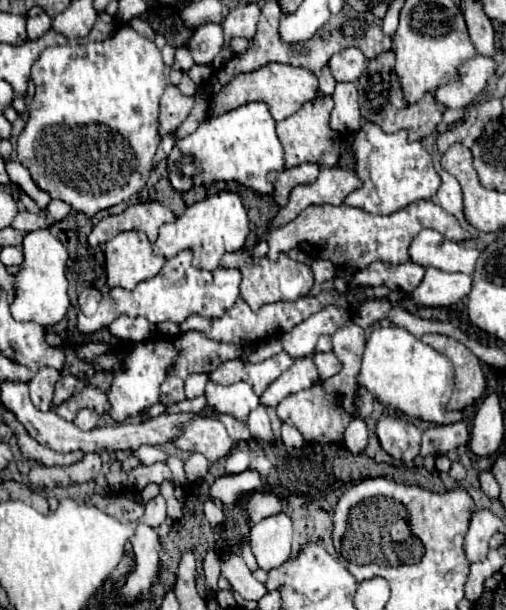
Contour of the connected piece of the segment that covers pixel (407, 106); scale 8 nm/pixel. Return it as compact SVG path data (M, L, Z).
M394 51L380 53L378 57L368 61L368 67L364 75L358 79L358 91L360 91L360 111L366 121L374 121L382 127L386 133L394 133L400 129L408 131L408 137L412 141L420 141L428 135L432 135L442 121L442 111L434 99L432 93L426 93L418 103L408 103L402 95L402 85L398 81L398 75L394 73Z

